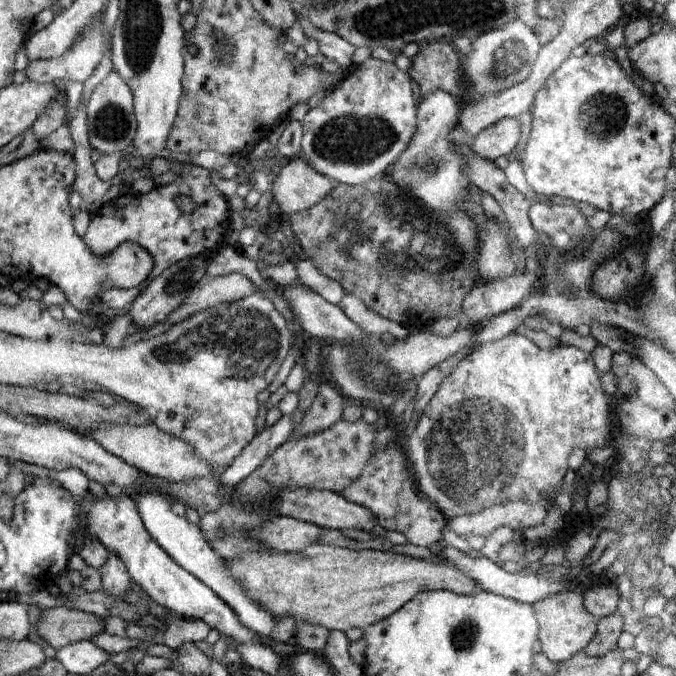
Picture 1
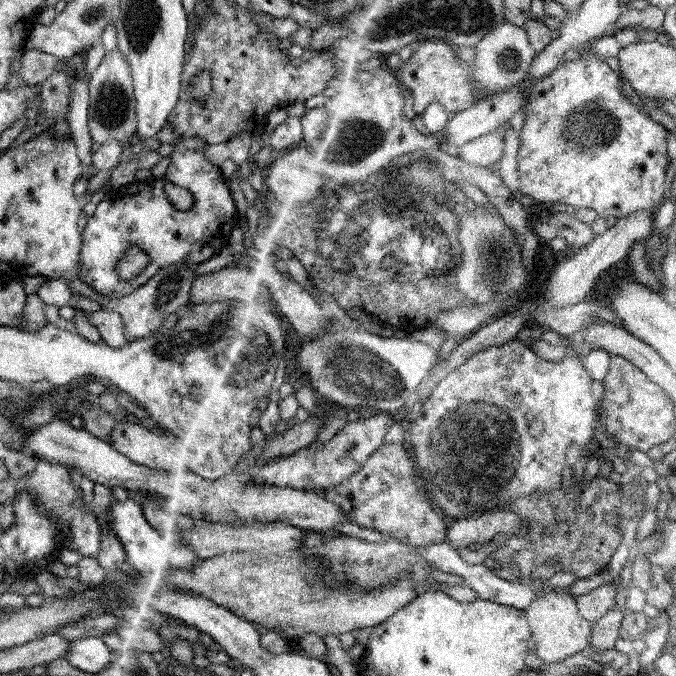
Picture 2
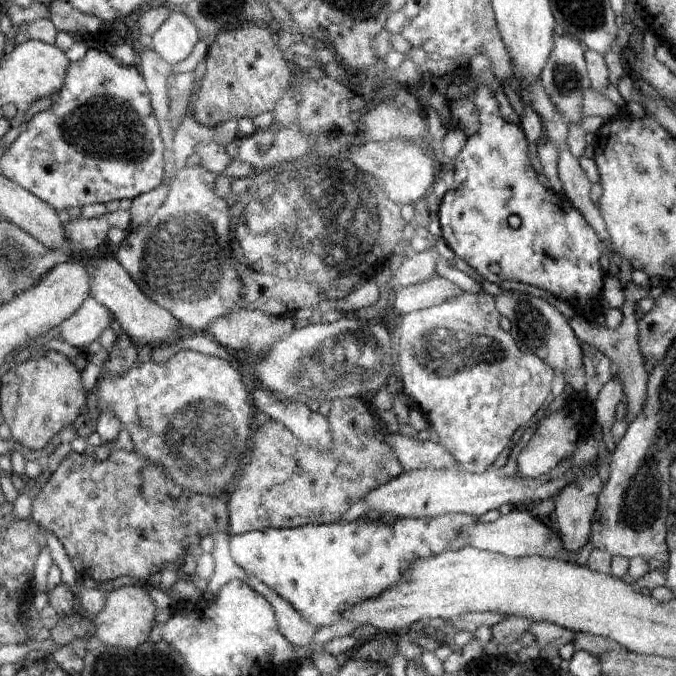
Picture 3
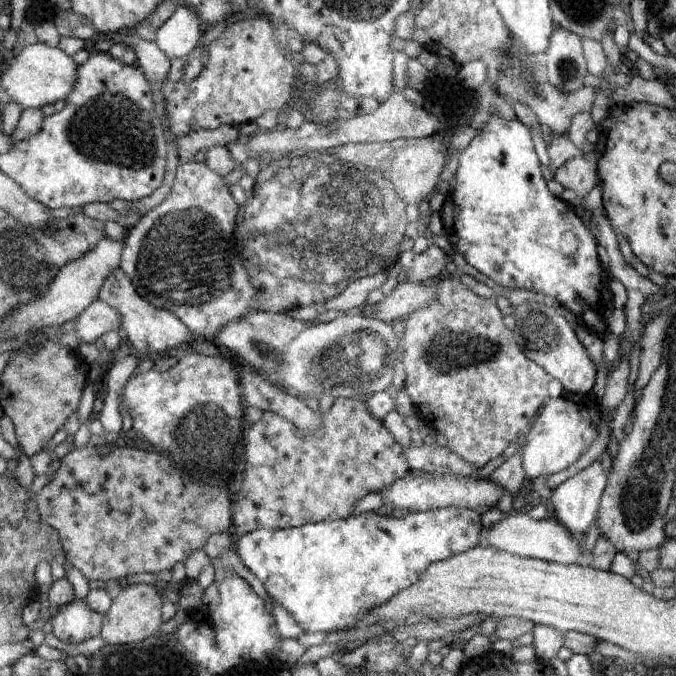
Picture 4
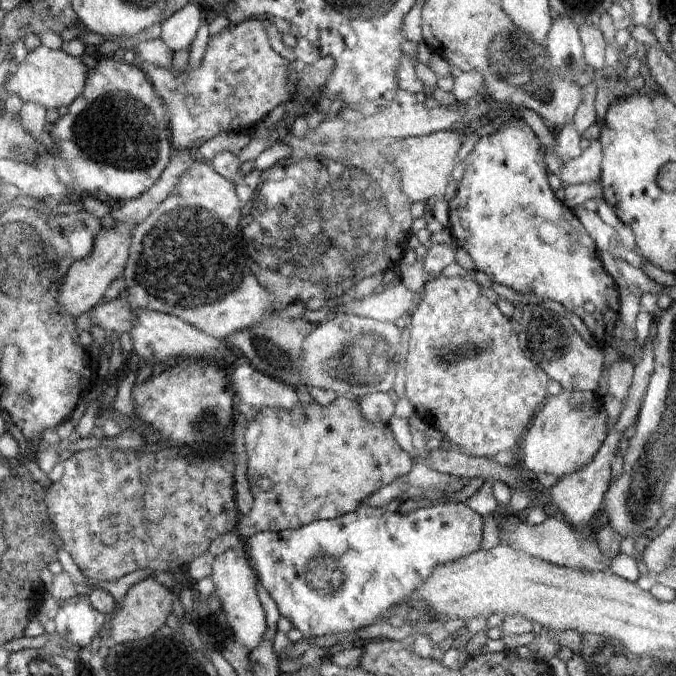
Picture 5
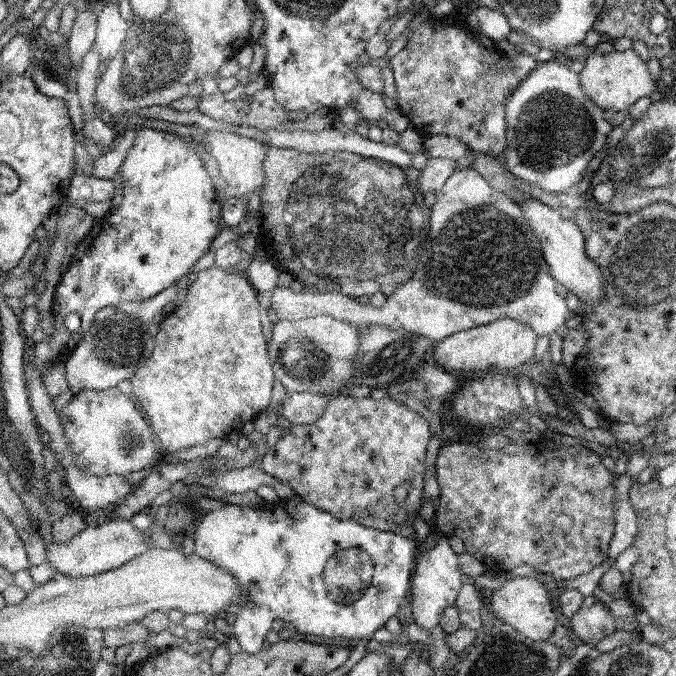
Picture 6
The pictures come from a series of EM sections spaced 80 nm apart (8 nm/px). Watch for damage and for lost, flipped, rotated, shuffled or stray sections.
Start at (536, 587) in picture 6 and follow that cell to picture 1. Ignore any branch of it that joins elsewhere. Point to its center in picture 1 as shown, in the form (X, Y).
(564, 627)

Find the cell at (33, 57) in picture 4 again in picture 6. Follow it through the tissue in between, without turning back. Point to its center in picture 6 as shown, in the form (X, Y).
(613, 82)

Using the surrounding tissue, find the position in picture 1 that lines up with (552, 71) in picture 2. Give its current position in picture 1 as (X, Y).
(554, 66)

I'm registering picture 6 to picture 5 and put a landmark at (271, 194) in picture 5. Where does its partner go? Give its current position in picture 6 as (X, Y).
(404, 194)

